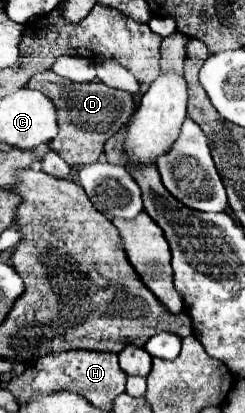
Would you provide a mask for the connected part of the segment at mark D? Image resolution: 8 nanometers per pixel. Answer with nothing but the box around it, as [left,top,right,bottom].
[28,72,134,166]

